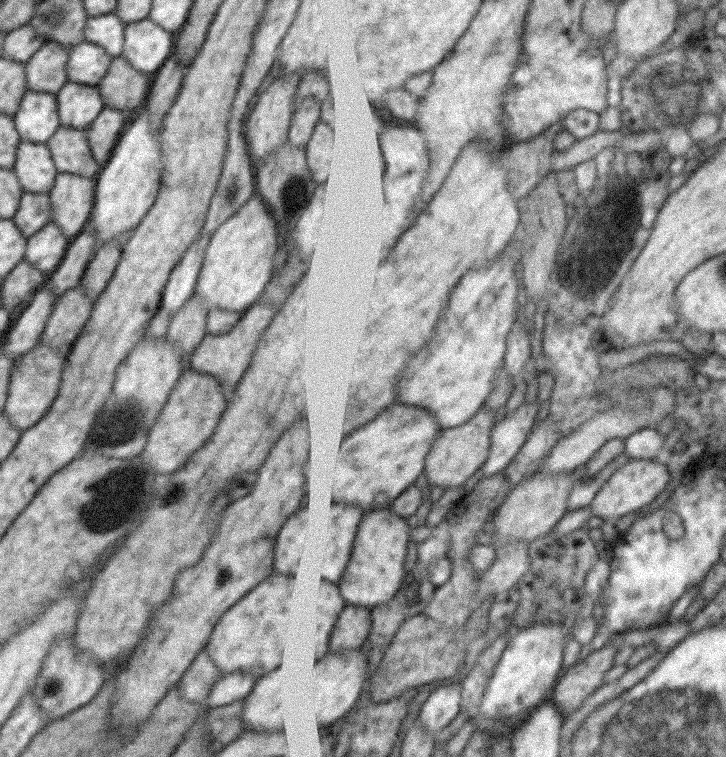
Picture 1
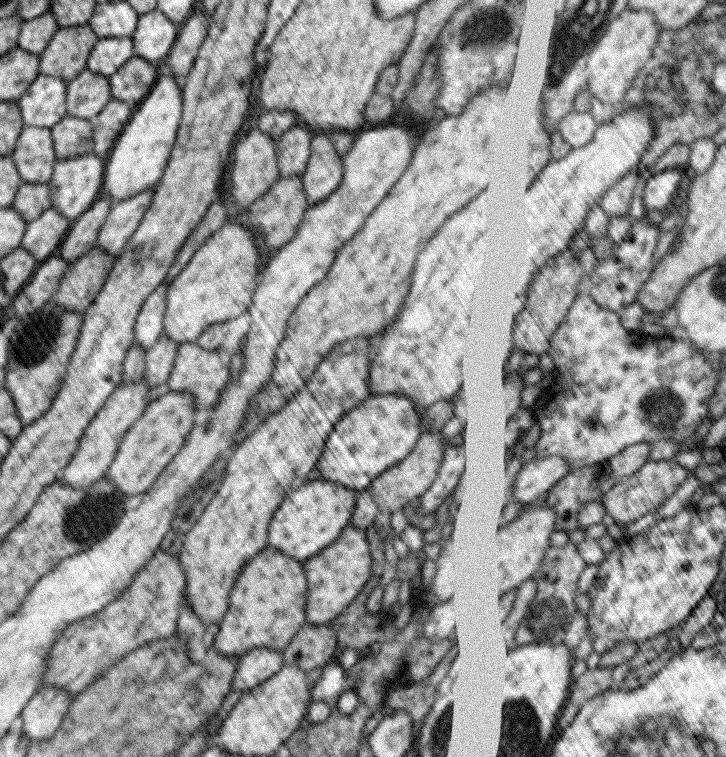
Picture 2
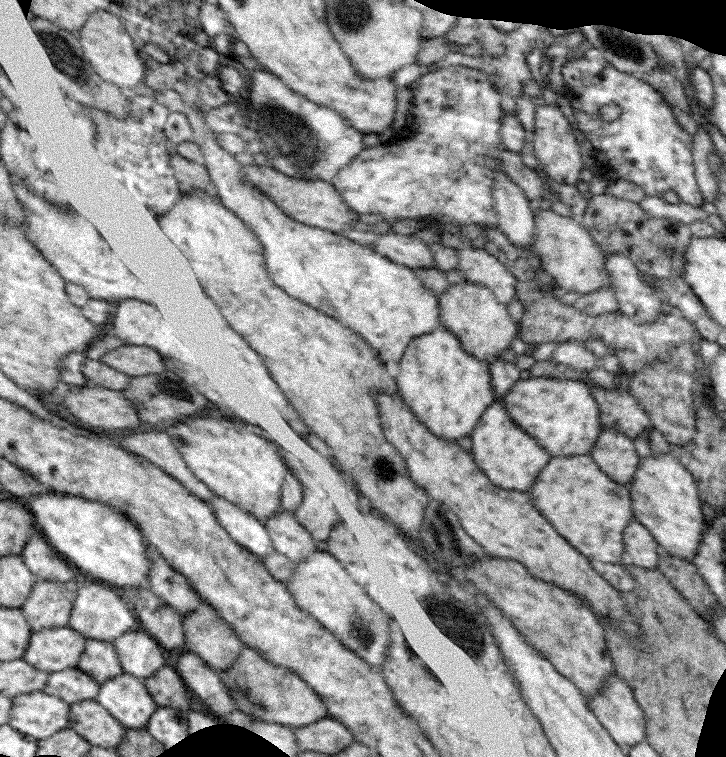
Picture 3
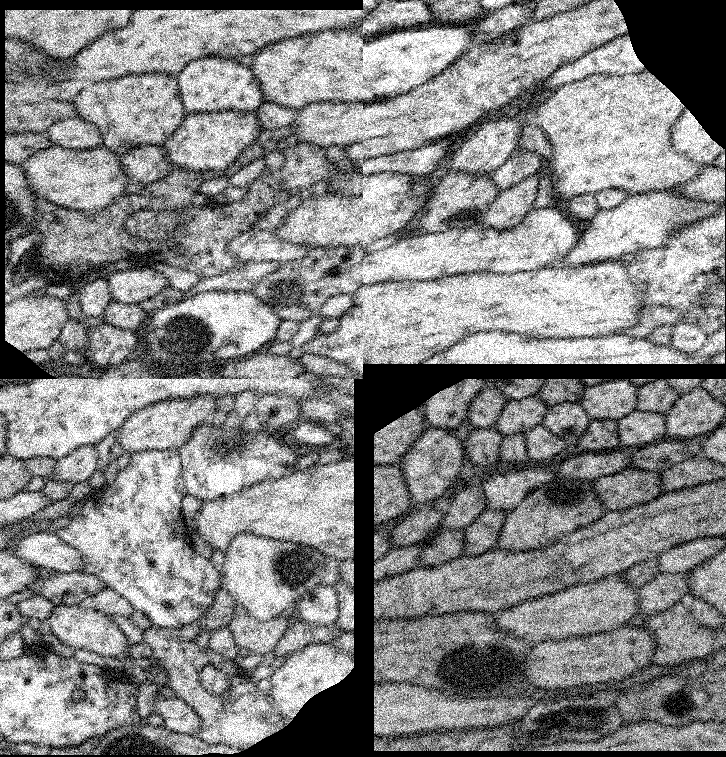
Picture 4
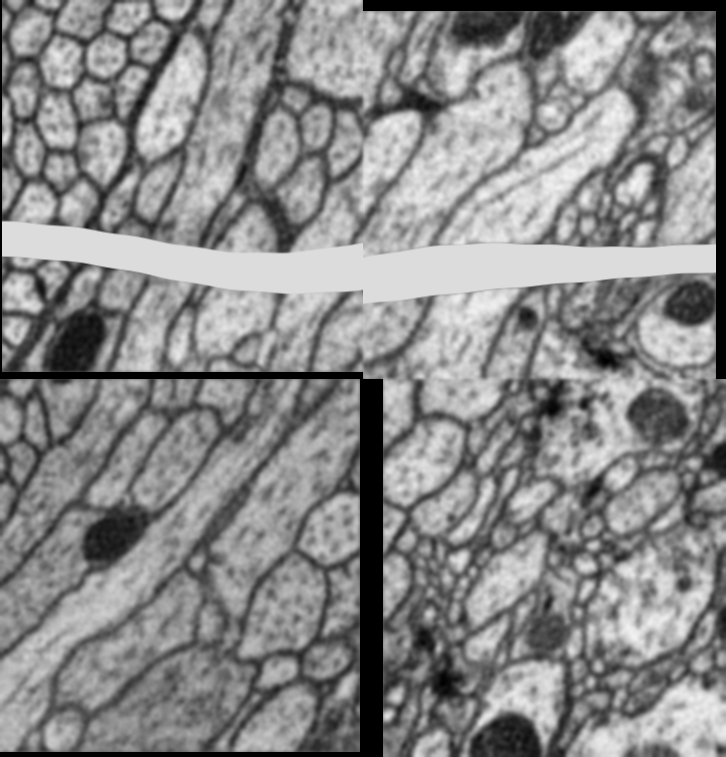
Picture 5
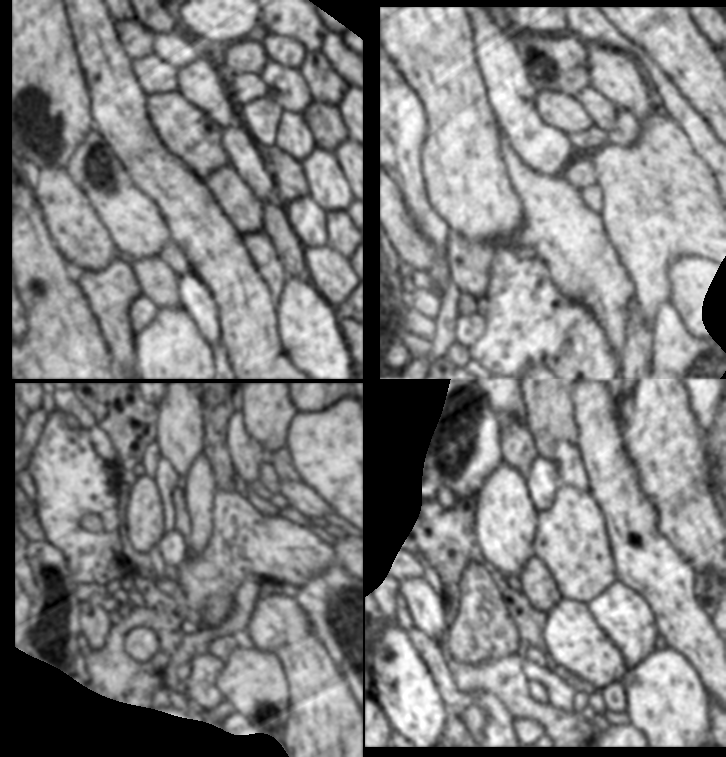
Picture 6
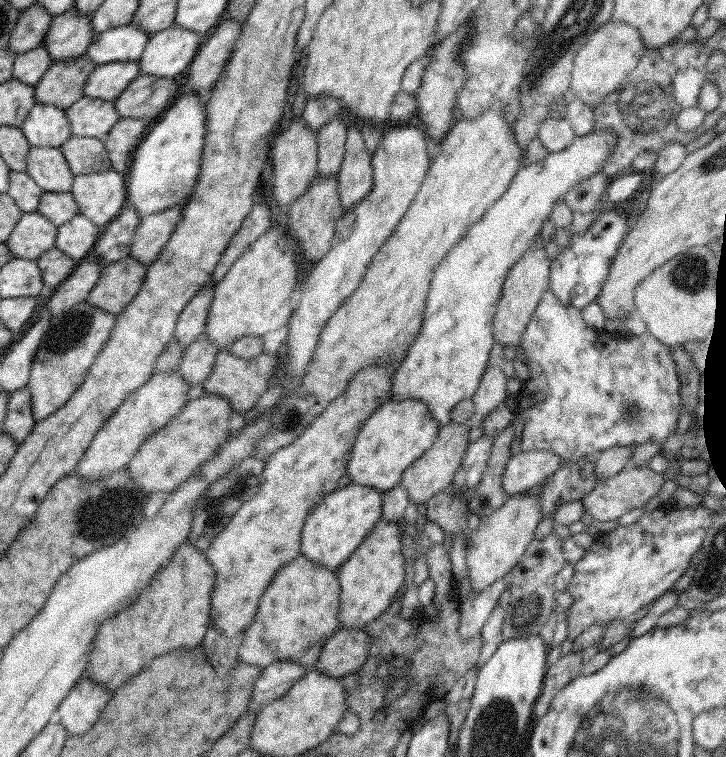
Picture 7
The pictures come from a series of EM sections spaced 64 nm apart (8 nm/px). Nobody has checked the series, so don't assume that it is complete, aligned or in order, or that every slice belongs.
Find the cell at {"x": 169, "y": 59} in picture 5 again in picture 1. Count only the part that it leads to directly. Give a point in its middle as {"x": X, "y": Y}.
{"x": 126, "y": 188}

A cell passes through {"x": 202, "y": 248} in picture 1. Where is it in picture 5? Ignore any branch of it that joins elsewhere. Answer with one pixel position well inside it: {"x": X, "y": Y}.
{"x": 180, "y": 339}

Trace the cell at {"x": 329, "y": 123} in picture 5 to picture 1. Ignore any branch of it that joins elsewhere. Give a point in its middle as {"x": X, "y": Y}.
{"x": 308, "y": 112}

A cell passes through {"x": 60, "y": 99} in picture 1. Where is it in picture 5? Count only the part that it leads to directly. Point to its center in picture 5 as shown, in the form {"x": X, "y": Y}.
{"x": 106, "y": 55}

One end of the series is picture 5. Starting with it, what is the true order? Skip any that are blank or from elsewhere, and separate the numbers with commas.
5, 2, 7, 4, 3, 6, 1

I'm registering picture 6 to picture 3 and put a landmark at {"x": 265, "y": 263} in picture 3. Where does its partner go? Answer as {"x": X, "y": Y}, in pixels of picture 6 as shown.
{"x": 430, "y": 147}

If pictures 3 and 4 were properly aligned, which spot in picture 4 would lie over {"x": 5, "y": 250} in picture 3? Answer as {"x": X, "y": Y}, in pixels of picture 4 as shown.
{"x": 686, "y": 160}

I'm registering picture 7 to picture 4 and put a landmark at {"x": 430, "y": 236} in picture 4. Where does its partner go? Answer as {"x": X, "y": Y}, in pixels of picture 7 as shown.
{"x": 326, "y": 254}

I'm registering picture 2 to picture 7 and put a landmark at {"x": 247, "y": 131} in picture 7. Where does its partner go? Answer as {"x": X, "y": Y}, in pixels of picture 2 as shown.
{"x": 209, "y": 127}

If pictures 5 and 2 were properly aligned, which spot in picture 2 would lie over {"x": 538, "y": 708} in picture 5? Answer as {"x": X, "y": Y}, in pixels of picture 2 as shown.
{"x": 541, "y": 693}

